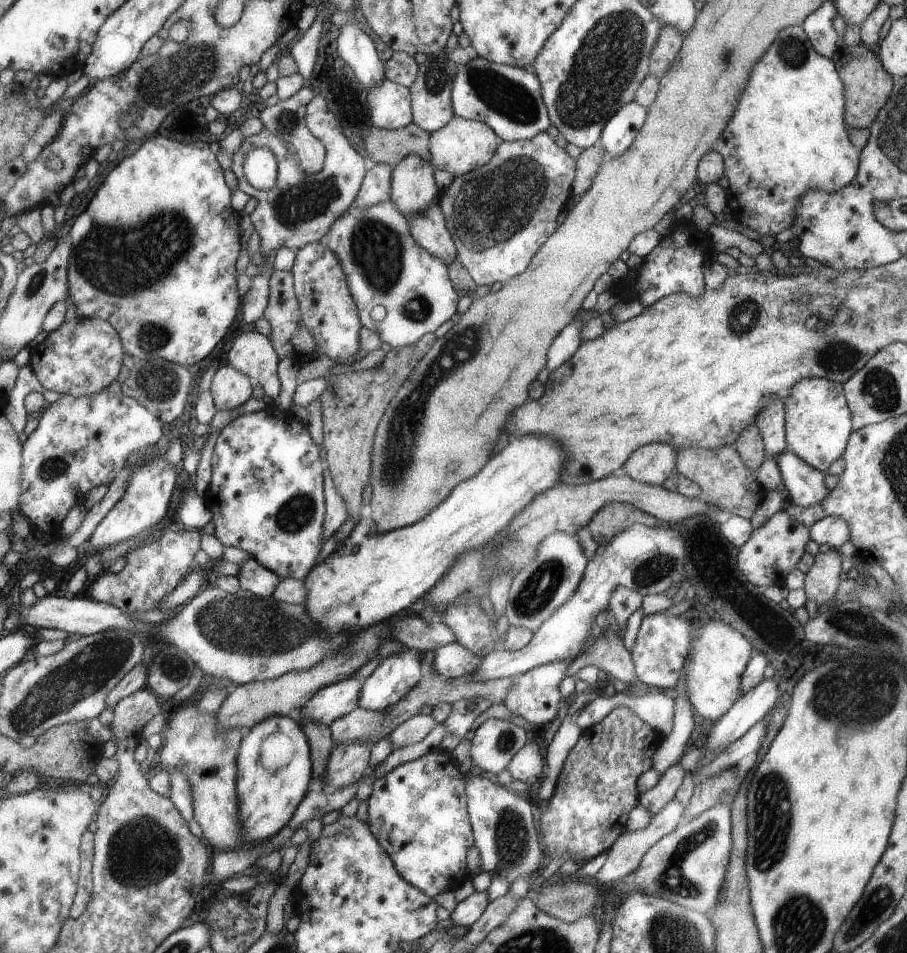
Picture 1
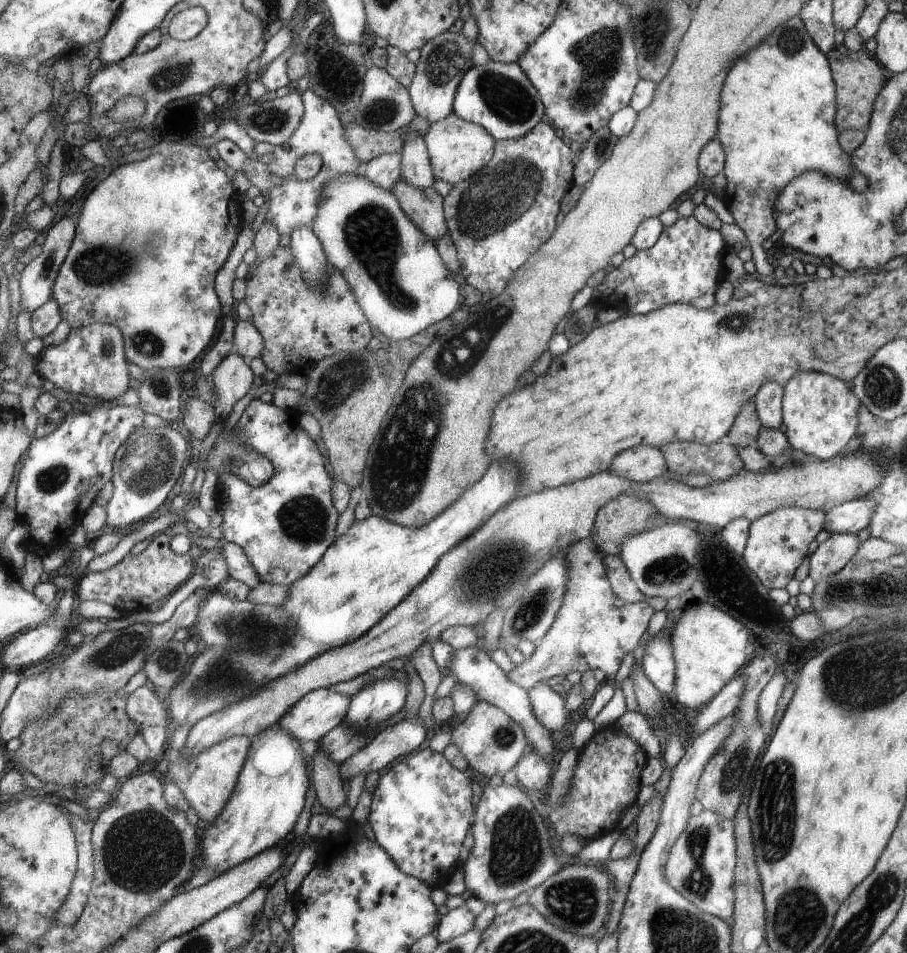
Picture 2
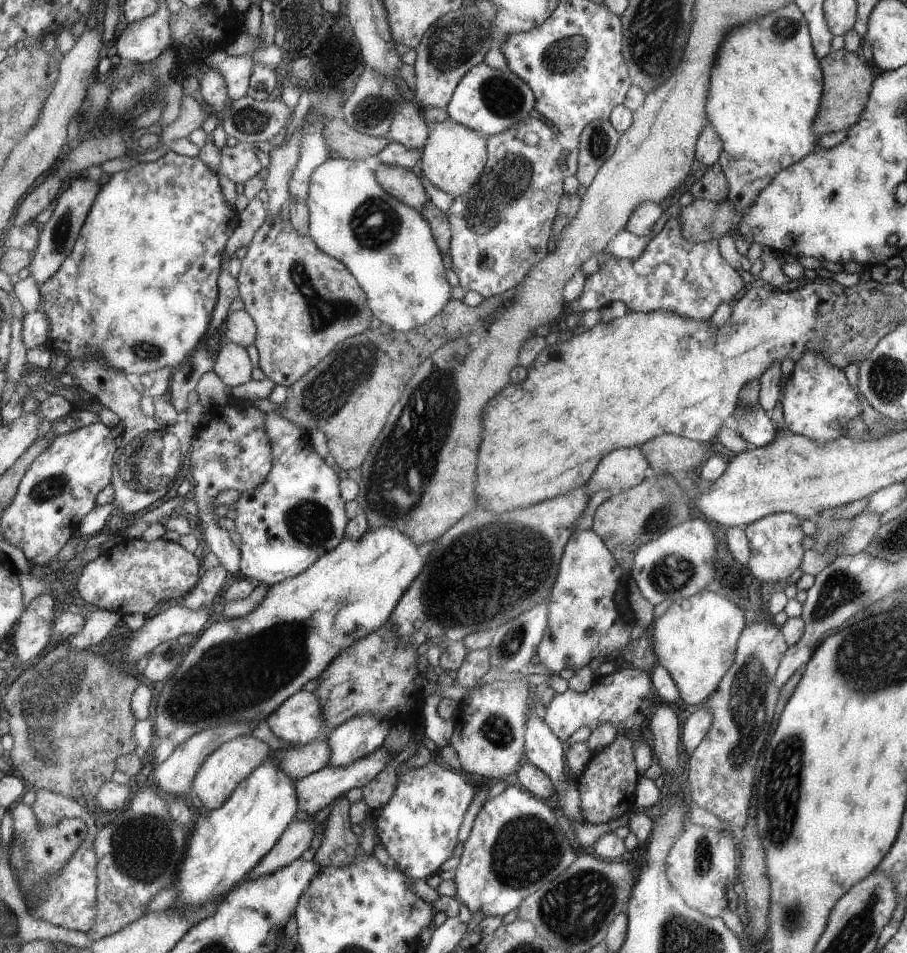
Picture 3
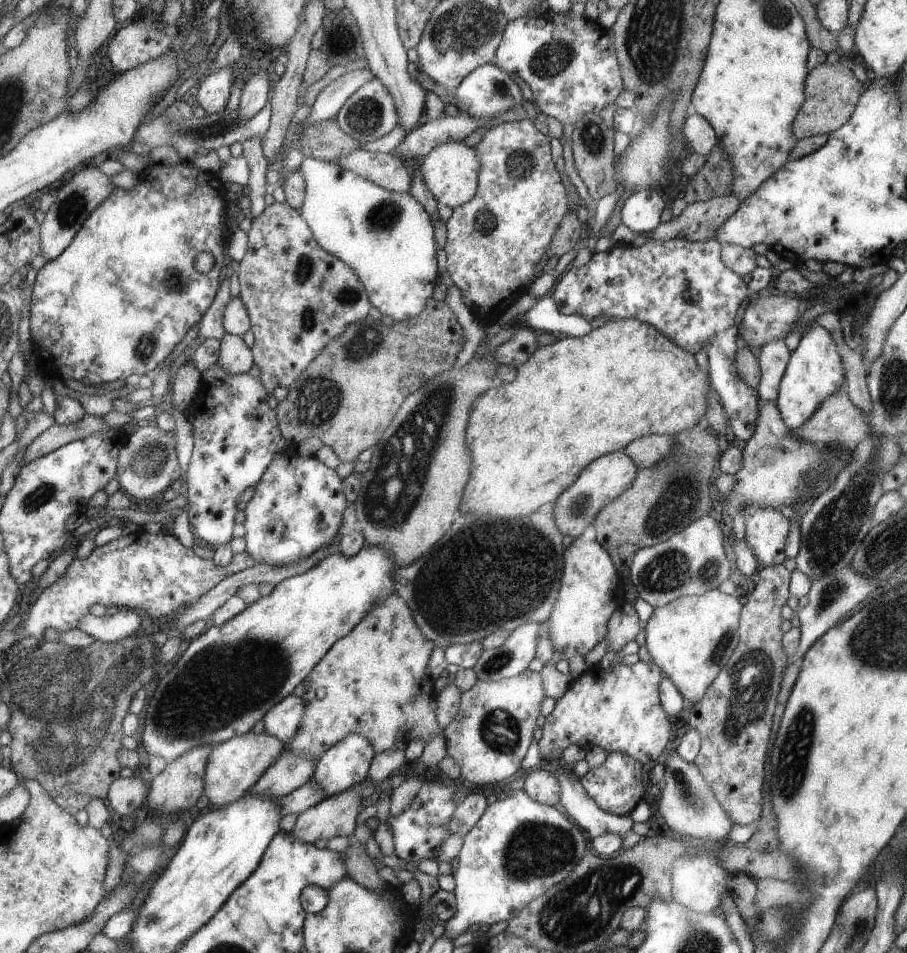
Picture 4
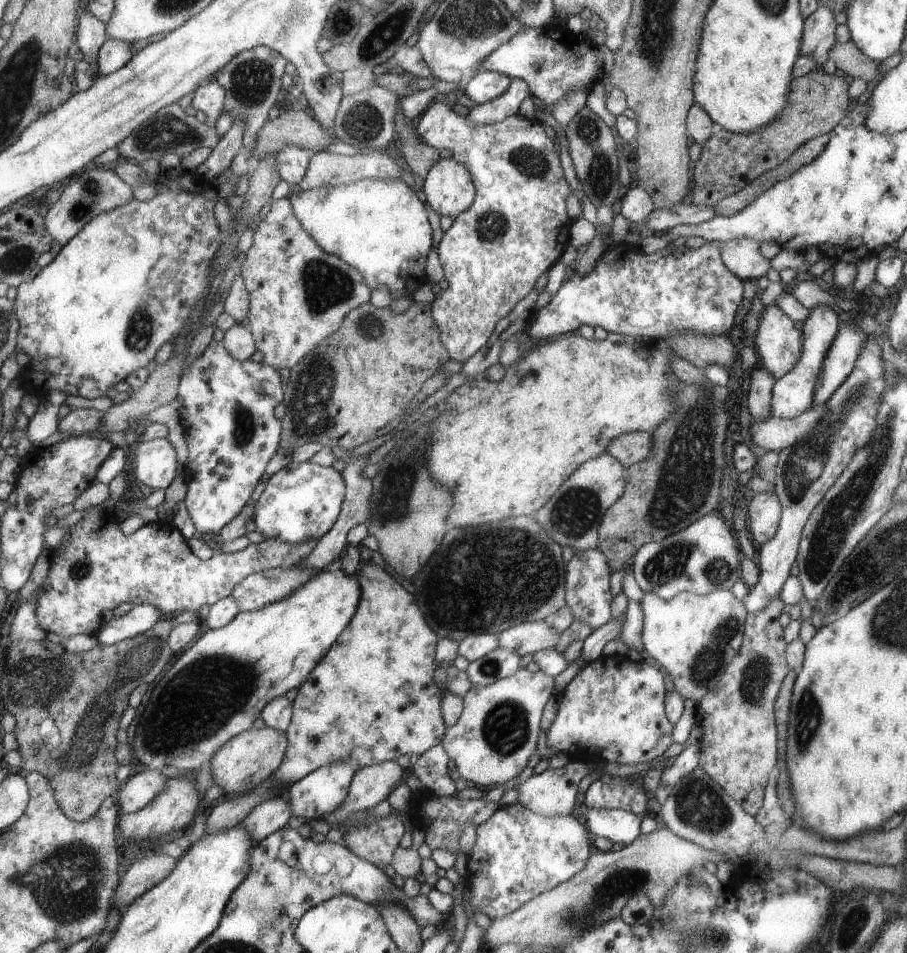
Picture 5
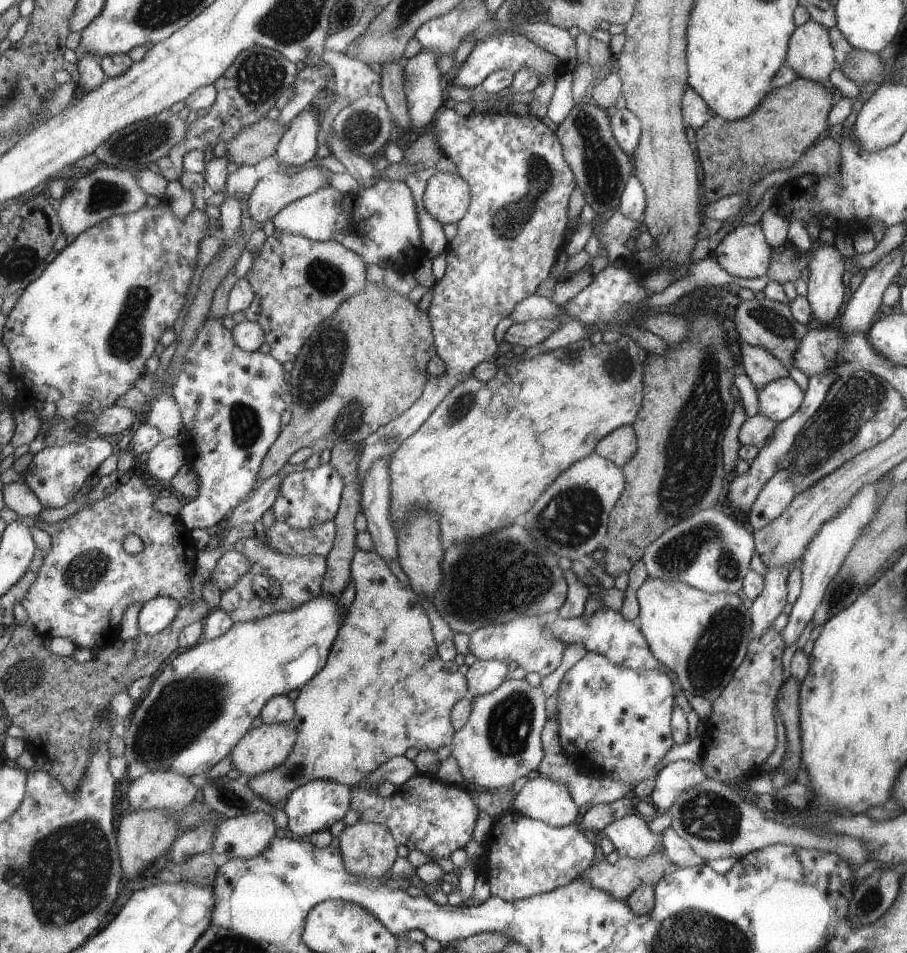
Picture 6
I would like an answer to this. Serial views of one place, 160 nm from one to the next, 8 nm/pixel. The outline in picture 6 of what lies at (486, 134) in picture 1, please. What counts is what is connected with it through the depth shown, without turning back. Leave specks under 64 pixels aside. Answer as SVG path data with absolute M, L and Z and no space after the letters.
M434 174L425 185L422 203L431 218L442 225L457 222L468 212L471 194L468 183L459 174Z

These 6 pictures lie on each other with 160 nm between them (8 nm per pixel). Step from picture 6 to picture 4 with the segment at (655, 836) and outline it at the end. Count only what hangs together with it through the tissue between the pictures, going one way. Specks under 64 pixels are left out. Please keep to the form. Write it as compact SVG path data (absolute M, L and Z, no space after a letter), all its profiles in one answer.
M559 768L554 773L560 784L558 802L565 808L565 814L568 814L581 830L585 830L590 839L603 833L613 833L623 838L630 831L634 822L629 815L601 810L580 785L580 779Z

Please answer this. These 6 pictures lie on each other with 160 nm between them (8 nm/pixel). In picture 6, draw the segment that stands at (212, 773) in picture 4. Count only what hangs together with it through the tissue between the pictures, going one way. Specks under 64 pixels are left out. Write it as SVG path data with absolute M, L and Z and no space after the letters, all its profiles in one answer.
M292 720L249 728L229 753L231 767L246 777L270 771L286 760L295 740L296 727Z

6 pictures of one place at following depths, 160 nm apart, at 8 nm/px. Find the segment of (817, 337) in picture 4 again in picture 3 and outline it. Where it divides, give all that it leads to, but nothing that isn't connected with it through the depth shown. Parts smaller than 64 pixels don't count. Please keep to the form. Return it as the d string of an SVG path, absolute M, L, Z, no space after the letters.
M818 352L801 353L786 376L782 390L781 408L785 429L820 443L842 436L844 424L861 413L855 388L851 388L841 369L827 362L824 355Z

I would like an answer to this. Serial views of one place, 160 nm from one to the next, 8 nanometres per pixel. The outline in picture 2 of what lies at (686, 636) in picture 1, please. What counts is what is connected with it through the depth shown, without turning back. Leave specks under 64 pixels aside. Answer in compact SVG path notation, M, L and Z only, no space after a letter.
M650 637L639 669L660 693L671 692L675 688L675 660L669 639Z

